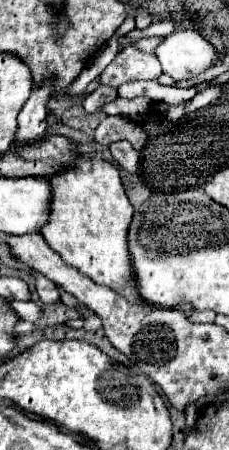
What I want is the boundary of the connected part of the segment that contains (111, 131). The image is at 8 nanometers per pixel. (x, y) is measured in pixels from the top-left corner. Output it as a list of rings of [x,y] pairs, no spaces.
[[[106,116],[96,128],[94,140],[104,146],[110,146],[112,142],[118,142],[118,140],[128,140],[136,150],[140,150],[146,144],[148,136],[140,126],[140,122],[132,122],[122,116]]]

